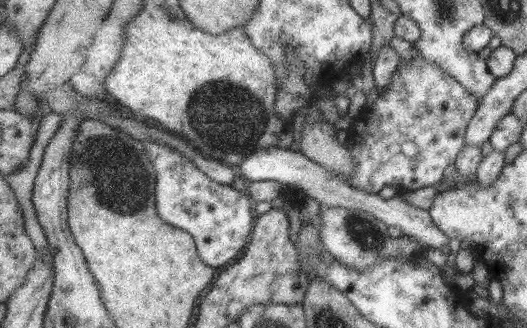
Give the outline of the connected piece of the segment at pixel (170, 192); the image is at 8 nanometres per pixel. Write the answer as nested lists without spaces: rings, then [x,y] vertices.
[[[146,141],[143,145],[156,173],[154,197],[158,217],[164,223],[189,233],[198,257],[210,267],[217,268],[240,257],[255,218],[253,202],[248,195],[211,181],[192,161],[166,144]]]

